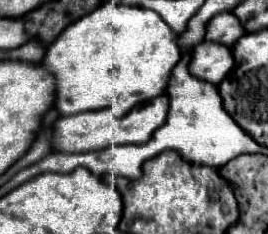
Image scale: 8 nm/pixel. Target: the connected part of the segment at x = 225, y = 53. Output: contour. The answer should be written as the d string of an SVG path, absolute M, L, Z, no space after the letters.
M202 41L200 45L196 45L196 49L192 51L192 59L188 63L190 75L214 85L218 85L232 71L232 67L234 59L230 47L210 41Z

